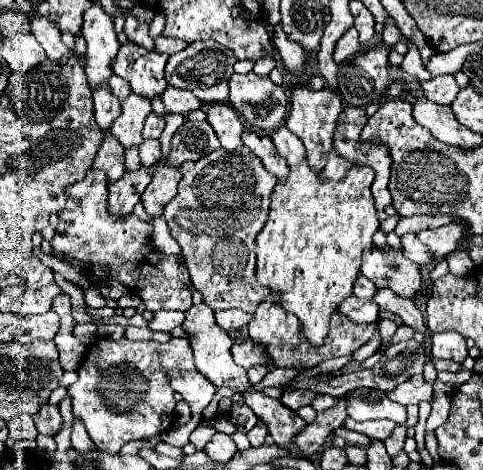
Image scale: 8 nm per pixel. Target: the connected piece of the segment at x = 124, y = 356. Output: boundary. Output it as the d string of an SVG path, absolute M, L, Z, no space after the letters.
M98 338L94 344L88 346L80 368L78 368L78 382L68 388L72 396L72 410L76 418L80 418L86 426L88 436L96 444L96 448L104 452L118 454L124 444L130 440L140 440L140 438L152 438L168 430L174 422L174 390L170 388L170 378L168 370L172 368L194 368L192 360L192 348L186 340L182 338L172 338L166 344L154 342L154 340L142 340L142 342L132 342L128 338L112 340L112 338Z

